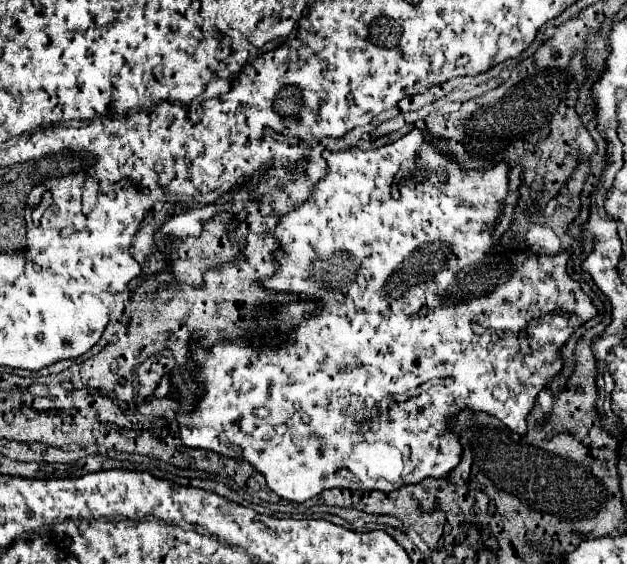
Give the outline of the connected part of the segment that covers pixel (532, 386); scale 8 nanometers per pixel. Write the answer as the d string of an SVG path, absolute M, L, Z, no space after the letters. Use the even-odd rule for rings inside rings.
M414 128L412 132L408 132L406 136L402 136L400 140L396 140L396 142L392 142L392 144L388 144L388 146L382 146L382 148L374 148L374 150L348 148L348 150L336 150L336 152L334 152L334 150L324 150L324 152L322 152L322 158L326 158L326 164L328 164L326 176L320 178L320 180L316 182L316 186L314 186L312 192L310 192L310 198L308 198L306 202L302 202L302 206L296 206L296 208L292 208L290 212L286 212L284 216L280 216L280 220L278 220L278 224L276 224L276 230L274 230L274 238L278 240L280 248L274 250L274 254L272 254L274 262L278 262L278 268L276 268L276 272L274 272L270 278L262 278L262 280L260 280L262 286L264 286L266 290L274 290L274 292L282 292L282 294L294 294L294 296L298 296L298 298L304 298L304 296L306 296L306 300L312 302L312 304L316 306L318 312L316 312L314 316L306 318L304 322L300 322L300 324L294 328L294 332L290 332L290 336L286 336L286 342L282 342L276 350L272 350L272 348L254 350L254 348L250 346L250 342L244 342L244 340L222 340L222 342L218 342L218 344L212 346L212 348L202 348L198 336L192 336L192 338L190 338L190 358L192 358L192 360L196 362L196 366L198 366L198 372L194 374L194 382L196 382L196 384L202 384L202 394L200 394L200 398L198 398L198 406L196 406L190 414L178 414L180 438L182 438L182 442L184 442L188 448L212 450L212 452L216 452L216 454L220 454L220 456L226 456L226 458L246 460L246 462L250 462L258 472L264 474L266 484L268 484L268 488L270 488L272 492L276 492L278 496L282 496L282 498L286 498L286 500L290 500L290 502L304 502L304 500L310 500L310 498L318 496L322 490L330 490L330 488L392 492L392 490L398 490L398 488L402 488L402 486L406 486L406 484L422 482L424 478L446 478L446 476L458 466L458 462L460 462L460 458L462 458L462 444L458 442L458 436L450 430L450 428L452 428L452 422L458 418L458 412L462 412L462 410L484 412L484 414L488 414L488 416L496 416L496 418L502 420L512 432L526 434L526 416L528 416L530 410L534 408L538 394L540 394L540 392L550 384L550 380L552 380L554 376L558 376L558 374L562 372L562 368L564 368L564 360L560 355L560 349L566 344L566 340L572 336L574 324L584 324L586 320L594 318L594 316L598 314L598 310L596 310L596 306L592 304L592 300L582 292L580 284L578 284L576 280L572 280L572 278L568 276L568 272L566 272L566 262L568 262L572 250L558 252L558 254L554 254L554 256L534 254L526 257L522 253L516 254L516 252L512 252L510 248L504 248L504 252L502 252L500 244L494 242L494 226L496 226L496 222L498 222L498 218L500 218L500 214L502 214L504 198L510 194L510 176L508 176L508 174L510 174L510 166L506 166L506 164L502 162L502 164L498 164L498 166L494 166L494 168L486 168L486 170L462 170L462 168L458 166L458 162L456 162L456 158L454 158L452 152L442 152L442 150L430 146L430 140L432 140L432 138L434 138L434 136L432 136L430 132ZM398 172L400 172L398 192L402 192L402 196L394 198L392 190L394 190L394 180L396 180L396 174L398 174ZM472 312L474 312L474 322L476 322L476 324L482 324L484 328L490 328L490 330L484 330L484 332L478 332L478 334L476 334L476 332L472 330L472 324L474 324L474 322L472 322ZM518 330L524 330L524 332L526 332L526 338L528 338L531 348L530 354L528 354L528 352L520 352ZM340 470L346 470L350 476L340 476Z

